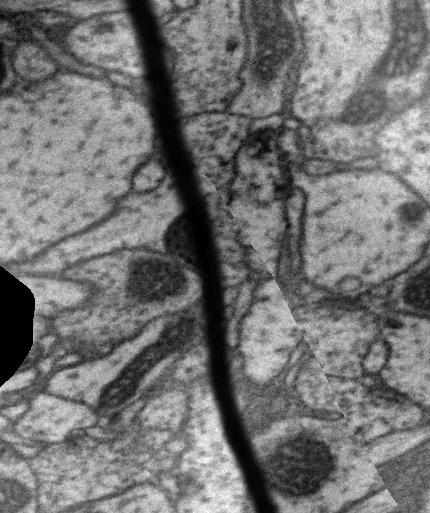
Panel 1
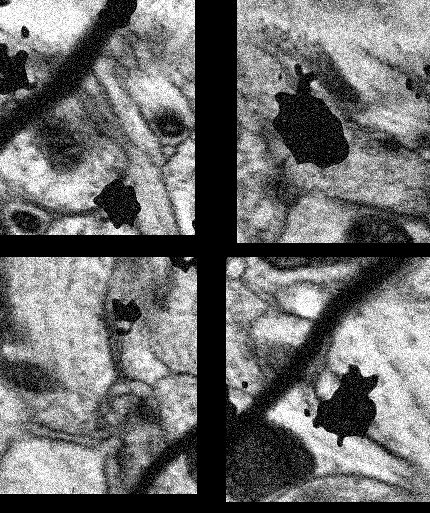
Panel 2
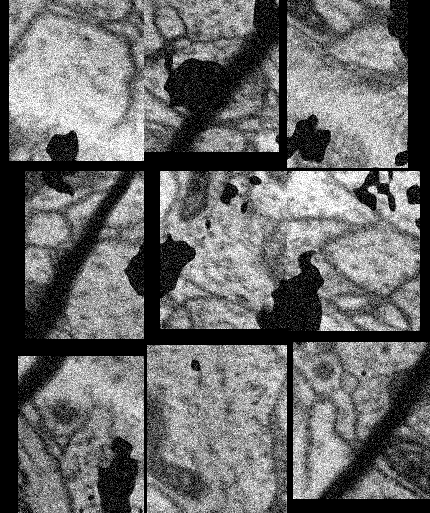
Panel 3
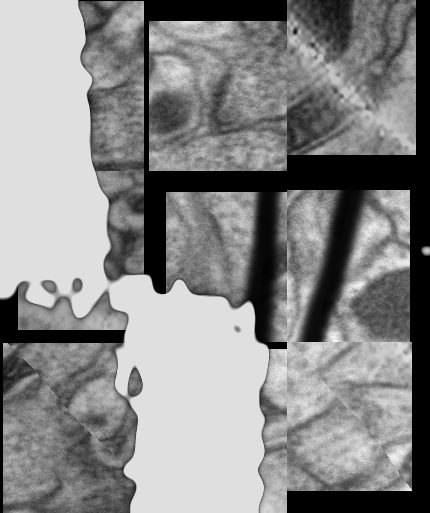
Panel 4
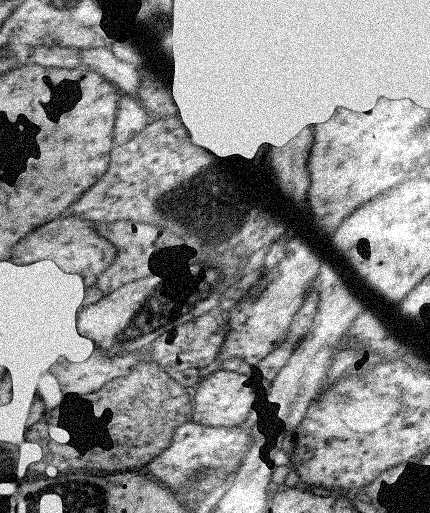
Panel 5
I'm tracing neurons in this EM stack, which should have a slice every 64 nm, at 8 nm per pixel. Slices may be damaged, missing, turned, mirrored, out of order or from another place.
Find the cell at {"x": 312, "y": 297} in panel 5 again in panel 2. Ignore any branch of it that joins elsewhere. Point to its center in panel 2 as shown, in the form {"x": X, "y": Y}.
{"x": 131, "y": 121}

